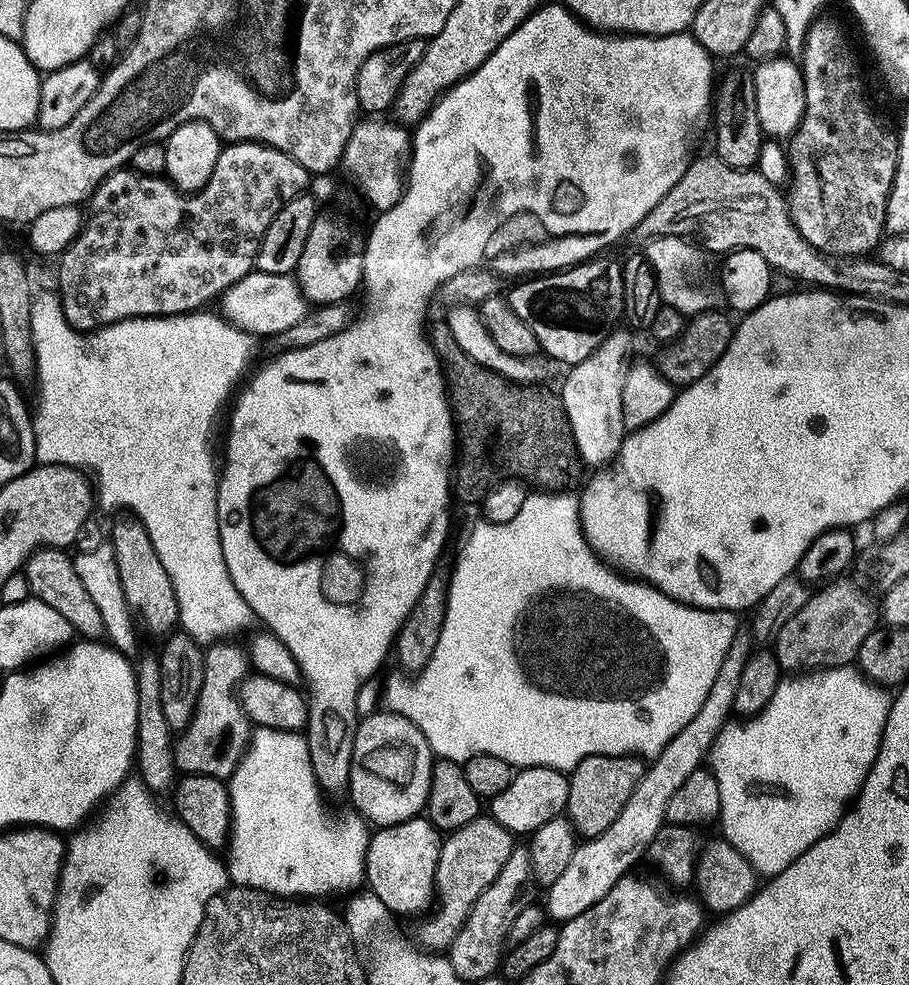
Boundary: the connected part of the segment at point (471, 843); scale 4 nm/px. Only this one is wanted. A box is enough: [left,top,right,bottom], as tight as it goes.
[415,814,514,954]

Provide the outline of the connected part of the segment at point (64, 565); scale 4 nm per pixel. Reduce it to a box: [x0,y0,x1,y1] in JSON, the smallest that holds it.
[23,547,104,639]

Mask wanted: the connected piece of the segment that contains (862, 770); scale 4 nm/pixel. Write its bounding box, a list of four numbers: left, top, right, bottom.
[706,666,892,878]

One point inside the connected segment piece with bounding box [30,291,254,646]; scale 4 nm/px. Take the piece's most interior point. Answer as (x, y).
(132, 405)

